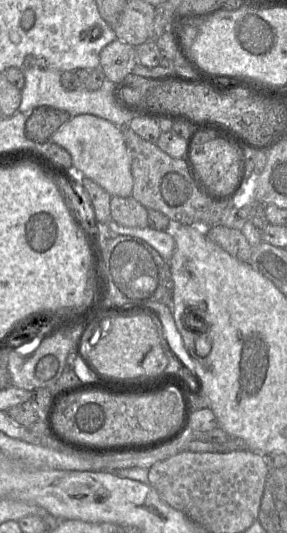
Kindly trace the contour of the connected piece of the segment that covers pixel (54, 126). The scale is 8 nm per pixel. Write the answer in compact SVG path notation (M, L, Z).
M39 106L24 114L27 117L25 135L37 144L49 142L51 136L71 118L67 112L50 106Z

